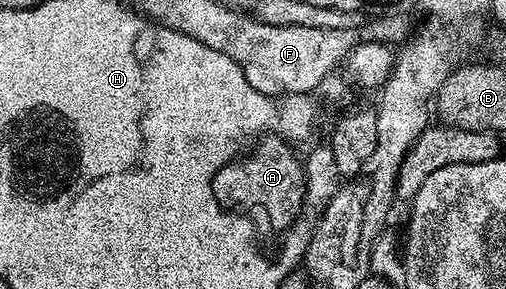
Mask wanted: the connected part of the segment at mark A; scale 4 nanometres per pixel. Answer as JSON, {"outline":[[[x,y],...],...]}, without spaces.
{"outline":[[[278,136],[263,137],[261,141],[259,141],[257,145],[253,147],[253,149],[254,148],[255,150],[251,152],[250,158],[239,157],[237,160],[231,160],[227,162],[224,168],[220,168],[220,172],[216,172],[216,176],[212,180],[212,192],[215,193],[216,200],[219,201],[219,204],[224,207],[231,206],[234,208],[244,208],[240,206],[255,206],[256,209],[263,210],[263,212],[266,213],[267,220],[270,221],[271,228],[274,230],[278,230],[277,232],[285,232],[287,229],[289,229],[289,227],[293,224],[293,222],[297,220],[298,213],[301,212],[302,201],[304,200],[305,196],[306,171],[304,169],[303,163],[300,161],[300,158],[298,160],[297,156],[294,155],[292,151],[290,151],[290,148],[292,148],[291,143],[289,141],[283,140],[281,137]]]}

